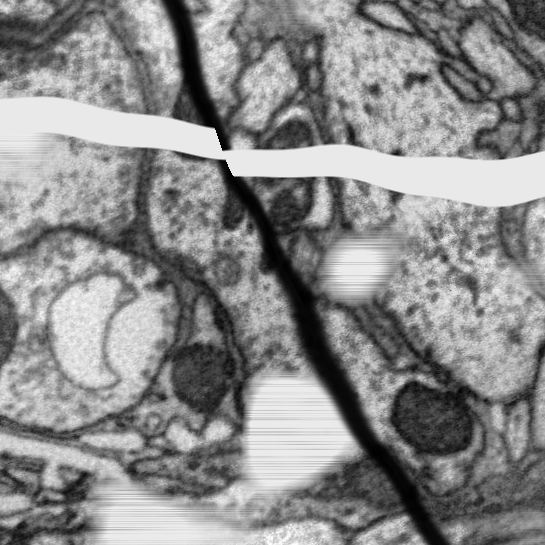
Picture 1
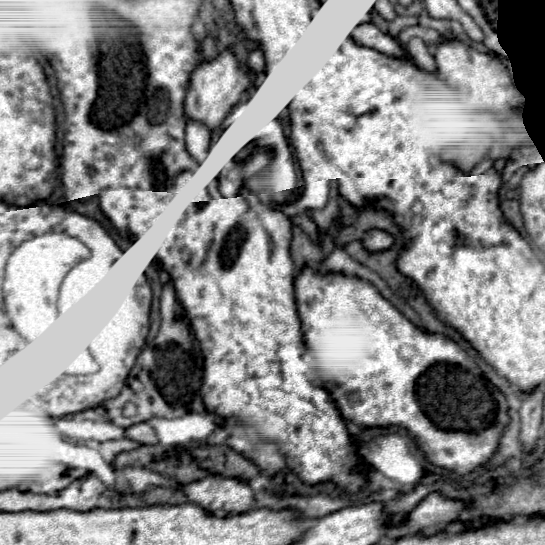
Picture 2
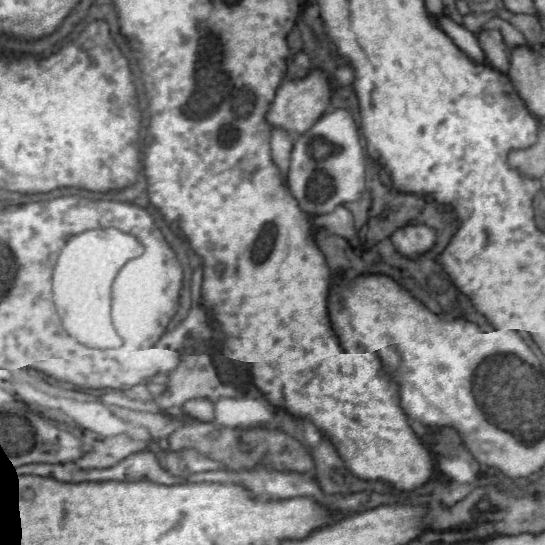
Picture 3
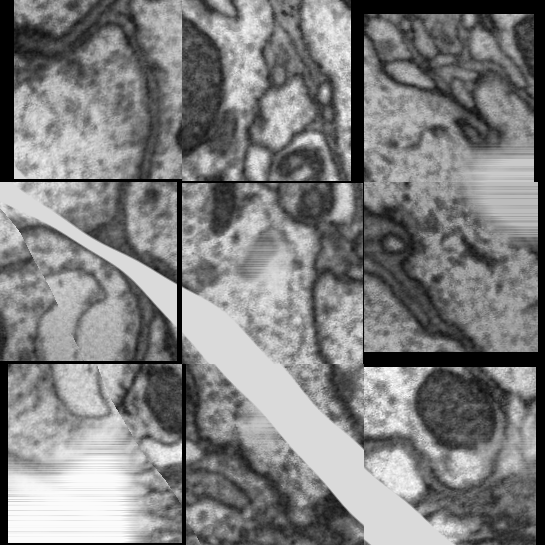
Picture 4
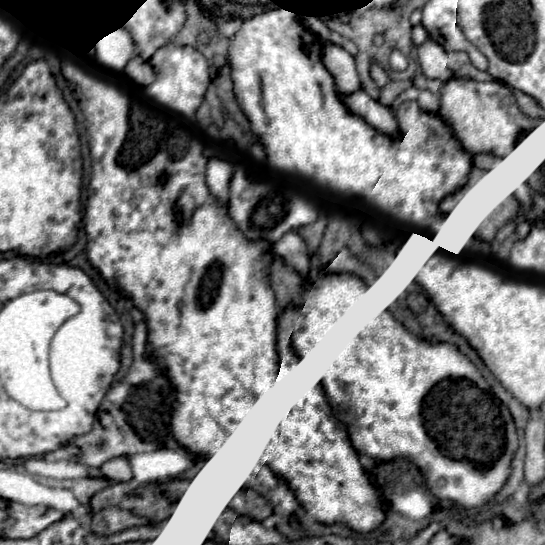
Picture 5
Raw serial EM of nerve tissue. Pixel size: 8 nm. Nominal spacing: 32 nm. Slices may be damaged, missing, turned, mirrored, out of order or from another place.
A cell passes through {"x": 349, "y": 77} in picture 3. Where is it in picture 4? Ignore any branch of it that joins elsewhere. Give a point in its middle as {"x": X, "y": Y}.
{"x": 325, "y": 94}

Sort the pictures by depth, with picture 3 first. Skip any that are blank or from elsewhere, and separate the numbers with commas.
3, 5, 2, 4, 1

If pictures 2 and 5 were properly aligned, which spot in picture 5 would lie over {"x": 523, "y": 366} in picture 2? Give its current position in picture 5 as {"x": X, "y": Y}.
{"x": 527, "y": 377}

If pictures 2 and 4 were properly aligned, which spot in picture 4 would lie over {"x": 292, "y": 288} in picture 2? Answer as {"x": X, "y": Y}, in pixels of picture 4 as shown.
{"x": 312, "y": 298}

